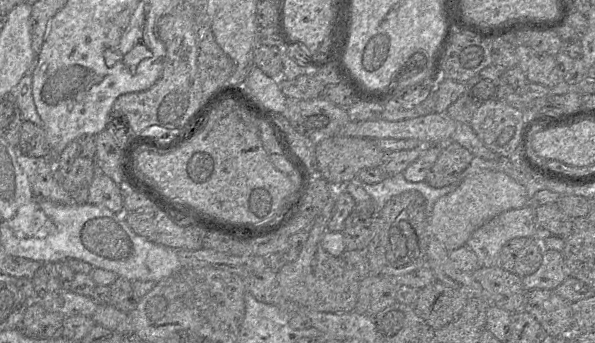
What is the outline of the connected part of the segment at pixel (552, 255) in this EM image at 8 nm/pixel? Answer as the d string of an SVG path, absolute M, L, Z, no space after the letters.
M556 250L545 251L539 269L522 278L526 291L533 289L554 290L568 277L562 252Z

